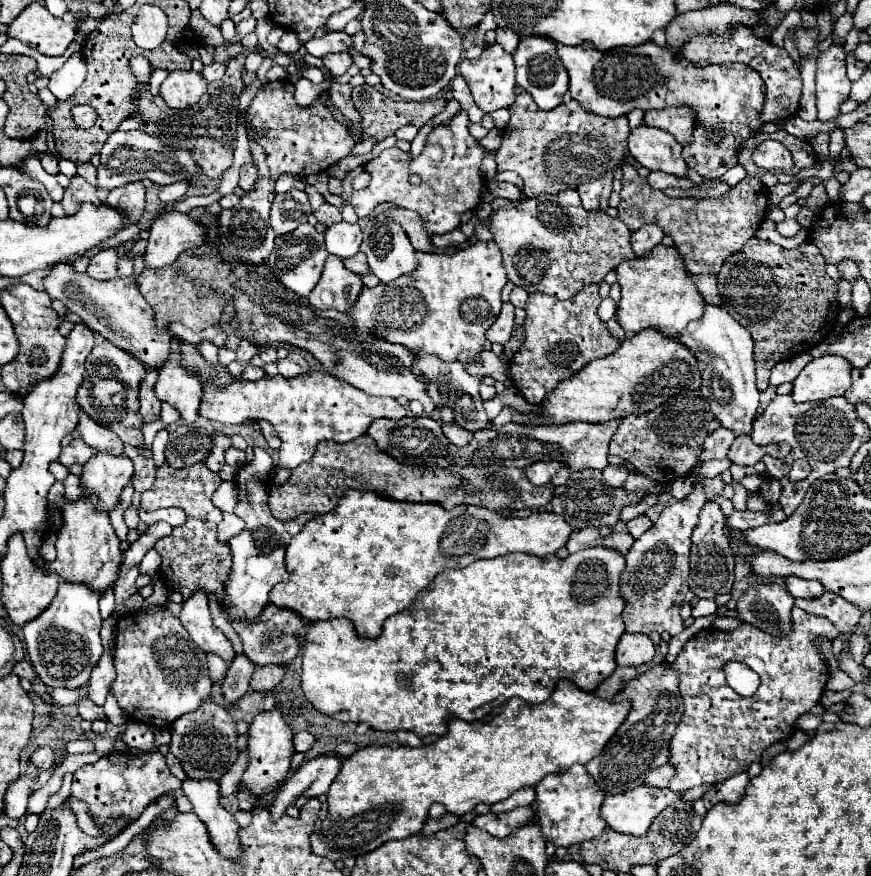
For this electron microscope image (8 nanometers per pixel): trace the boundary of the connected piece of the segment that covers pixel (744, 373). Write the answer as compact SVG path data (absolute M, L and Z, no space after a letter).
M705 304L703 316L687 324L687 328L679 334L679 342L683 342L683 346L687 346L699 362L705 362L705 370L701 374L701 392L721 426L731 430L735 436L751 434L759 406L751 334L721 306Z

